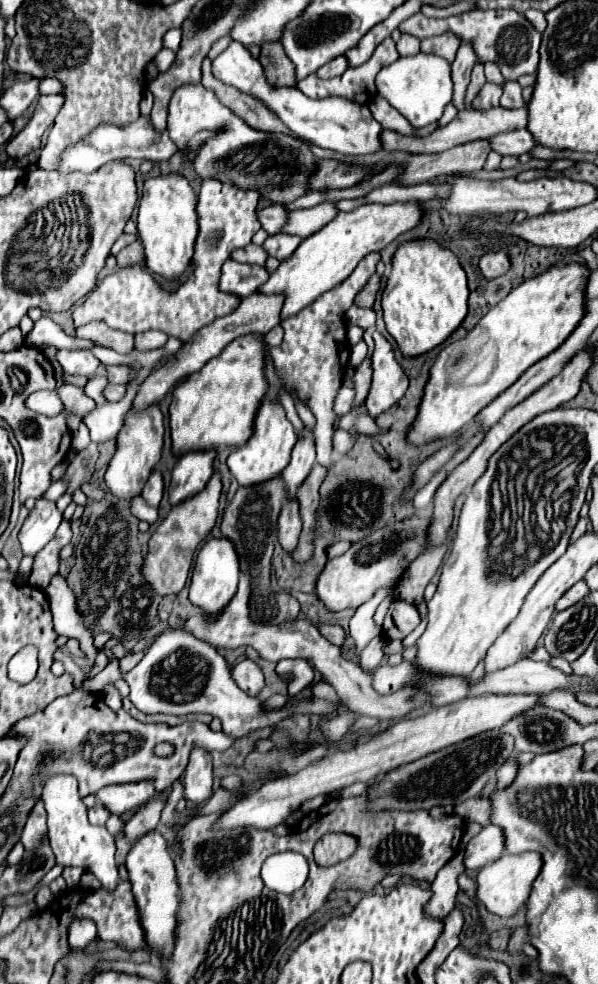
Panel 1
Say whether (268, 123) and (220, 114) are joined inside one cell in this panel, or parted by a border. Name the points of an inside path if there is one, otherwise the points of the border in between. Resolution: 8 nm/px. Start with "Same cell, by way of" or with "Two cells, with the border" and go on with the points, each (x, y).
Two cells, with the border (210, 89), (227, 108), (231, 109), (233, 114), (239, 116), (251, 128), (261, 132), (281, 133), (293, 137)

